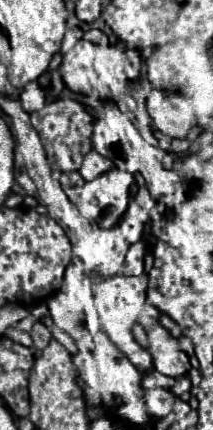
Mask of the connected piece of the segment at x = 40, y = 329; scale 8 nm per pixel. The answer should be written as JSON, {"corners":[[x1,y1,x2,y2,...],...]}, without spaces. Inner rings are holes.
{"corners":[[39,322,33,326,33,330,31,330,29,334,31,334,31,338,33,338,37,350,43,350,43,348,49,344,49,340,51,340,51,332,49,332,49,328,45,328,45,326,39,324]]}

